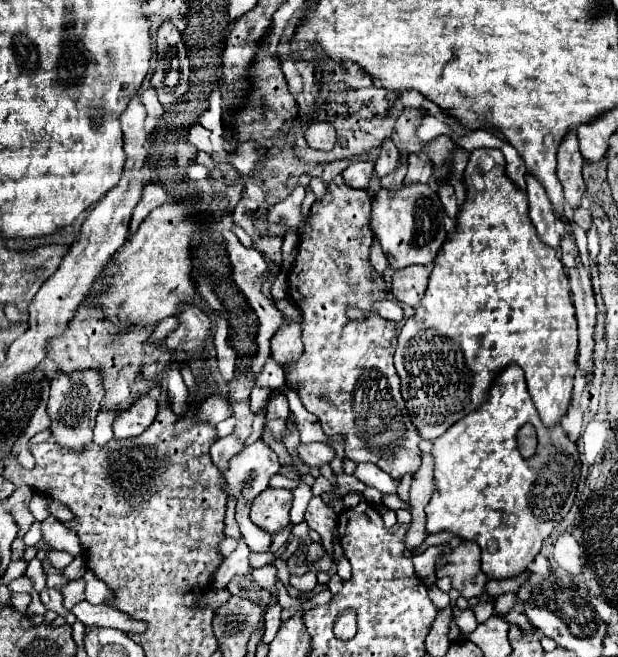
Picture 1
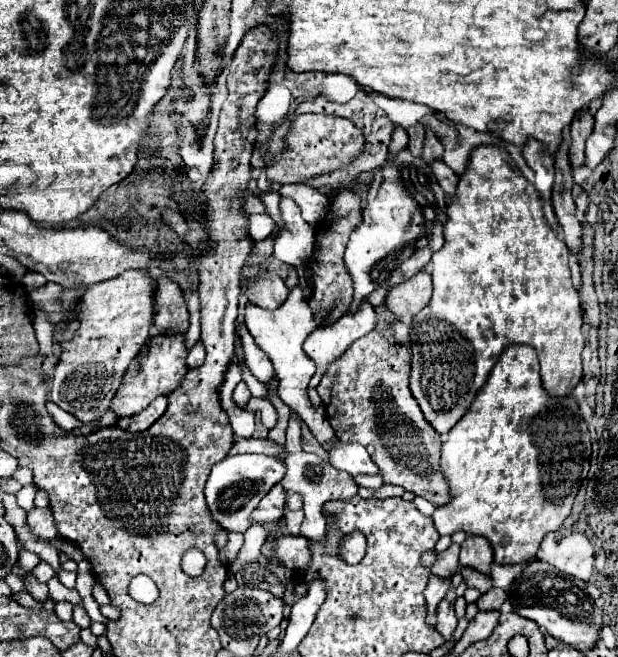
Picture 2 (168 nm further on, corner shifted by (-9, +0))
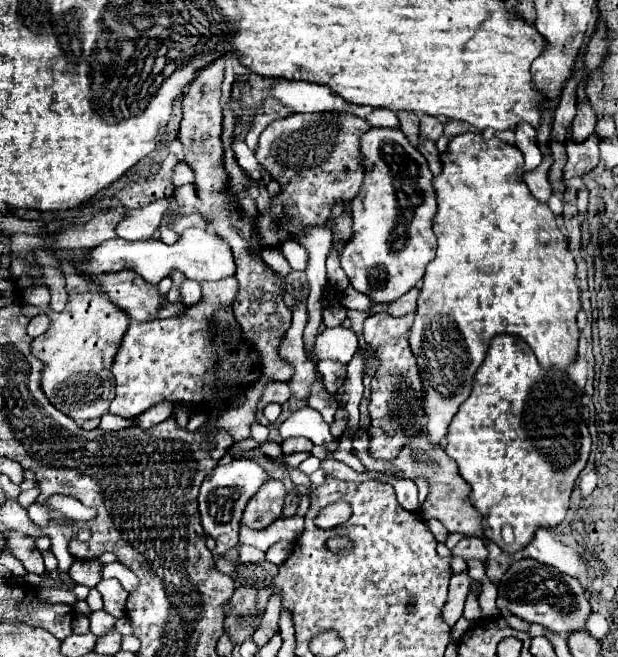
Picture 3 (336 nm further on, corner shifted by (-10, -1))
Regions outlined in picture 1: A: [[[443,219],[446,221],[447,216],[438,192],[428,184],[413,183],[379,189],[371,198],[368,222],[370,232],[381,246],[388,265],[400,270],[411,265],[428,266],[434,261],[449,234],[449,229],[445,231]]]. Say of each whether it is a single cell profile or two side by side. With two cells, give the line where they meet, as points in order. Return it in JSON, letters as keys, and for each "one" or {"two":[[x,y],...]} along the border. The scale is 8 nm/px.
{"A":"one"}

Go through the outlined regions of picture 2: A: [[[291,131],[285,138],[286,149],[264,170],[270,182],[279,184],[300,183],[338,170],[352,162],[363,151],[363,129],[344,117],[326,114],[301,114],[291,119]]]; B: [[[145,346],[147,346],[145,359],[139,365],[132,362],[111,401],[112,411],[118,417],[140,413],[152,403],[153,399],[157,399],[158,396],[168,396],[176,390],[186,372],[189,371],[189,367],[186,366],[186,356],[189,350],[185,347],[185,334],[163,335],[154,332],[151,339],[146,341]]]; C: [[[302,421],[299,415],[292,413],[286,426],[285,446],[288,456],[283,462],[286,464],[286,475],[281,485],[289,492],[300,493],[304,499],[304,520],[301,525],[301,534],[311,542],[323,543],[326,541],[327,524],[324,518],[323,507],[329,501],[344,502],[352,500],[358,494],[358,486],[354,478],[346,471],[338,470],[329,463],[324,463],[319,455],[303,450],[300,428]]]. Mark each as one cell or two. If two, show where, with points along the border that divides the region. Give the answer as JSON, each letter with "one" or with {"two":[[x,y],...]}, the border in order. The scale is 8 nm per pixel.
{"A":"one","B":"one","C":"one"}

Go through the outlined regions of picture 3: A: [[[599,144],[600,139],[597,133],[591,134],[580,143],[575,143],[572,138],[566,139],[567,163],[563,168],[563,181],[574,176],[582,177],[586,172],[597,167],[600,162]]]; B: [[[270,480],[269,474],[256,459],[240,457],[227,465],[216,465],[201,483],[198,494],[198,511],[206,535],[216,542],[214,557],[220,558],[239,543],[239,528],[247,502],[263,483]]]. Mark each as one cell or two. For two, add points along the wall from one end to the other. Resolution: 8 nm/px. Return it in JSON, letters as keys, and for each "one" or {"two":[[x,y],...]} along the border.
{"A":"one","B":"one"}

